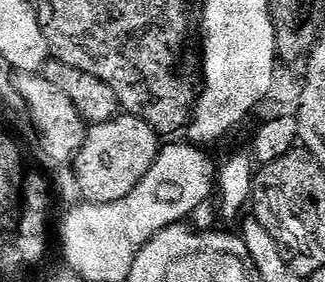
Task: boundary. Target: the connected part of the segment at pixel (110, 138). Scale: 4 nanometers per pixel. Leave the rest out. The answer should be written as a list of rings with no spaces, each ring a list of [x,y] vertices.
[[[118,114],[113,119],[94,124],[86,131],[85,141],[75,153],[71,169],[77,175],[77,188],[91,204],[110,204],[127,198],[151,170],[159,151],[159,133],[139,118]]]

